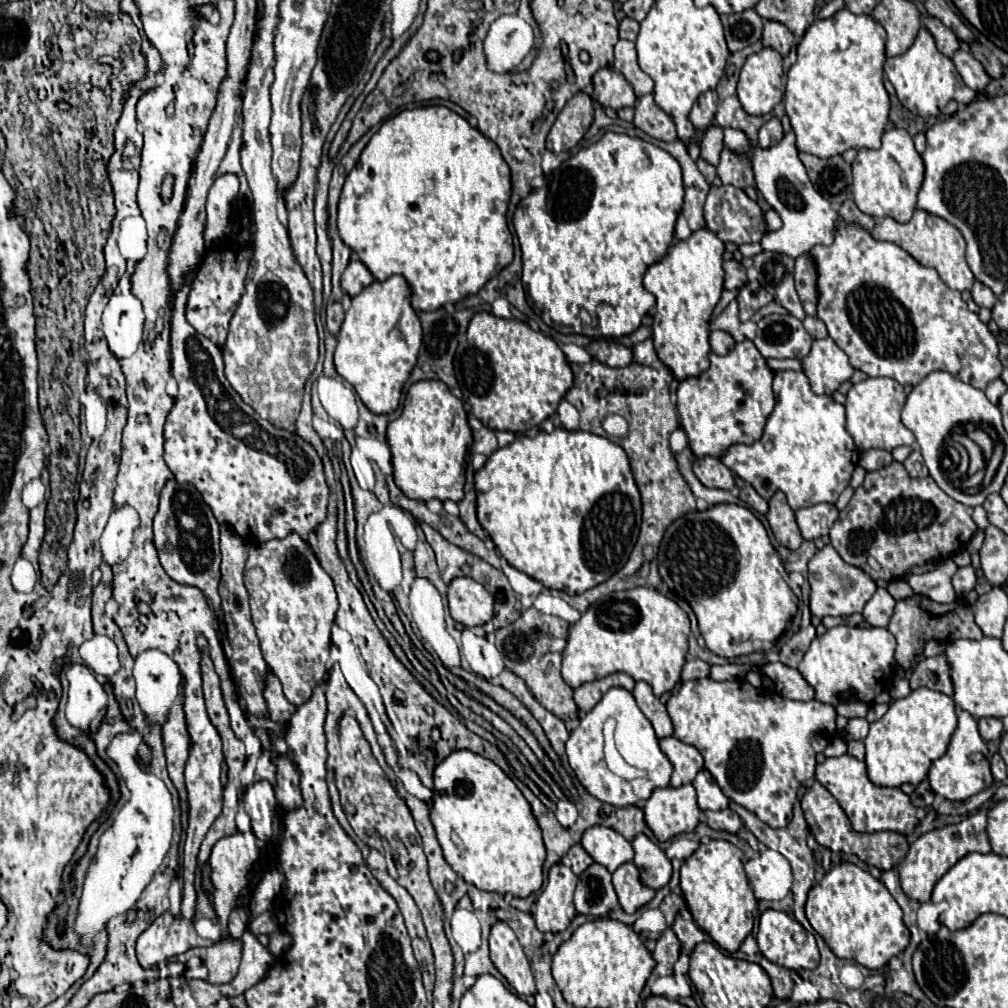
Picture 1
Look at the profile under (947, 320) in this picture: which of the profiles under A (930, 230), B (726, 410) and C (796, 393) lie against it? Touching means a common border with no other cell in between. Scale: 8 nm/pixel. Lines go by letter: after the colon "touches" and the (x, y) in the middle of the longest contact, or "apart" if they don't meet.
A: touches (917, 261)
B: apart
C: apart

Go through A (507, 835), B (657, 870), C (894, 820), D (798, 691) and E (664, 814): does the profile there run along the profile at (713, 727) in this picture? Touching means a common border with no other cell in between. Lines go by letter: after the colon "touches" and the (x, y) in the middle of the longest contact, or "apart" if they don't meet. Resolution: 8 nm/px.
A: apart
B: apart
C: touches (814, 772)
D: touches (790, 698)
E: apart

